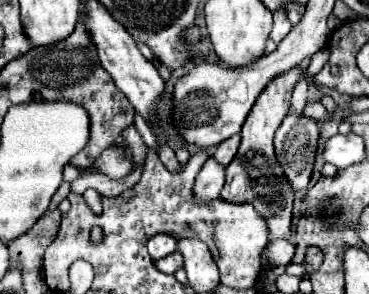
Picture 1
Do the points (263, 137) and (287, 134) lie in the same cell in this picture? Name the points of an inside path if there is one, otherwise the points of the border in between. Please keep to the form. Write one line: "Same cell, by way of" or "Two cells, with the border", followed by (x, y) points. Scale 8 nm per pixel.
Two cells, with the border (290, 113), (285, 116), (279, 129), (276, 131), (274, 149), (277, 160), (285, 171), (287, 180), (289, 180), (291, 186), (297, 192)

